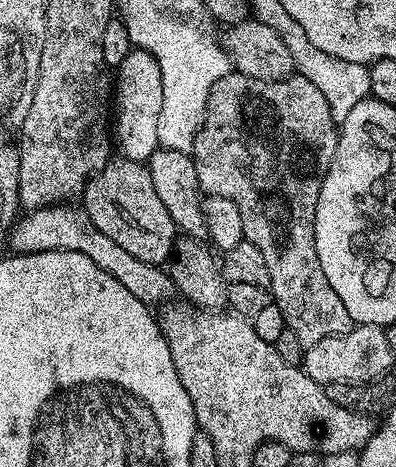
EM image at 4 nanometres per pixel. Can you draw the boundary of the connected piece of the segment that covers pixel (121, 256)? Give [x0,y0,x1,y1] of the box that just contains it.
[38,204,175,305]

